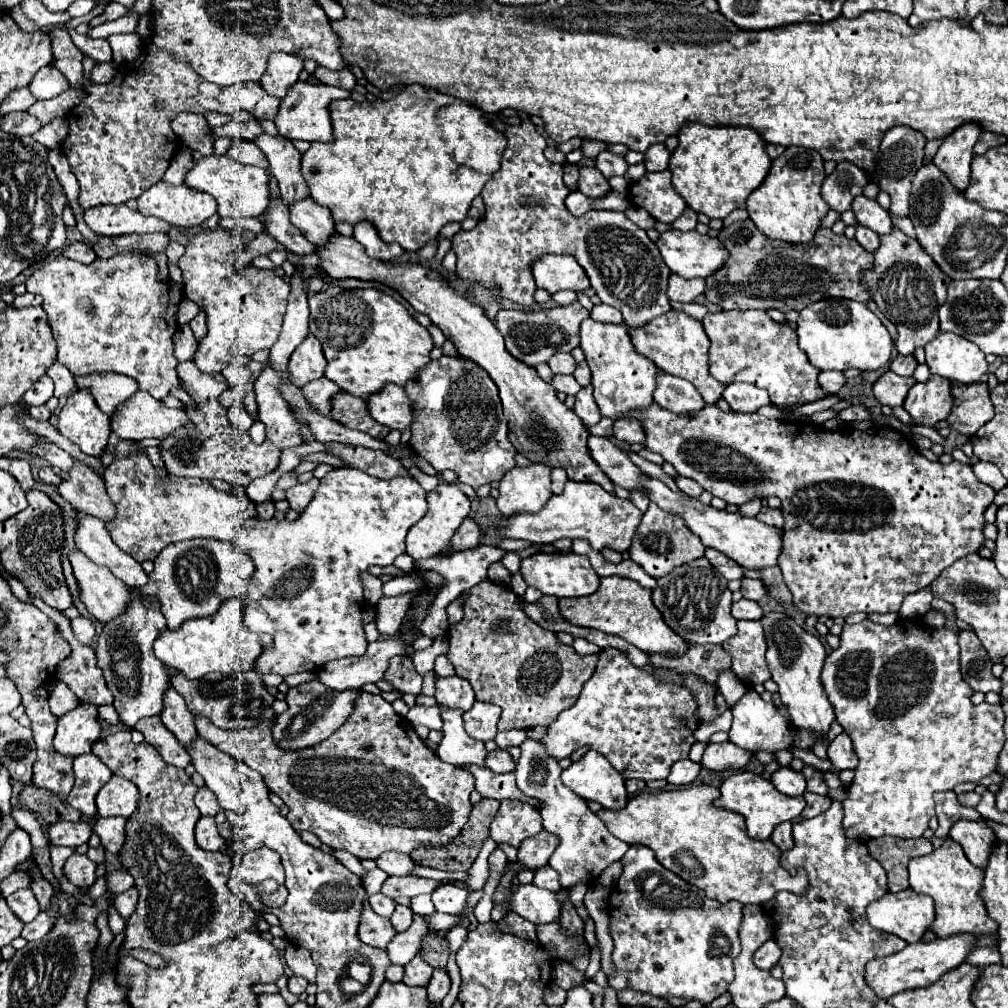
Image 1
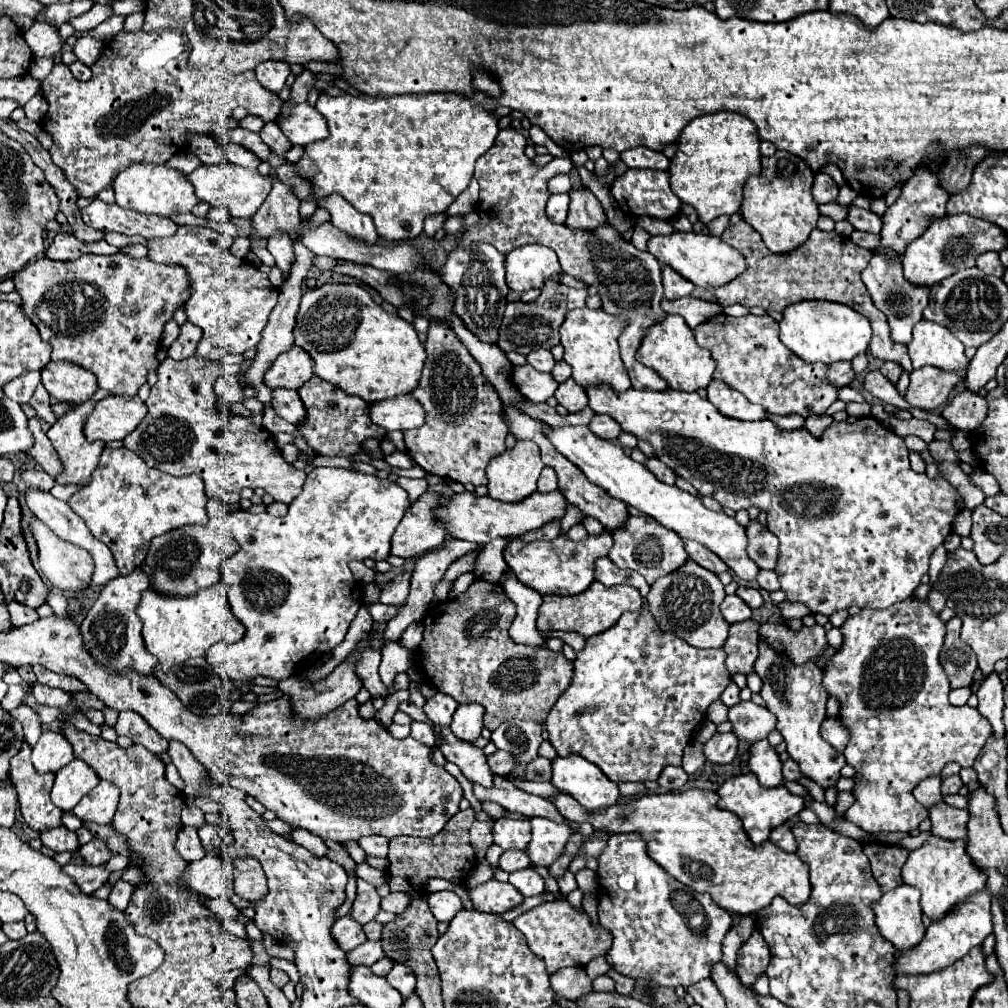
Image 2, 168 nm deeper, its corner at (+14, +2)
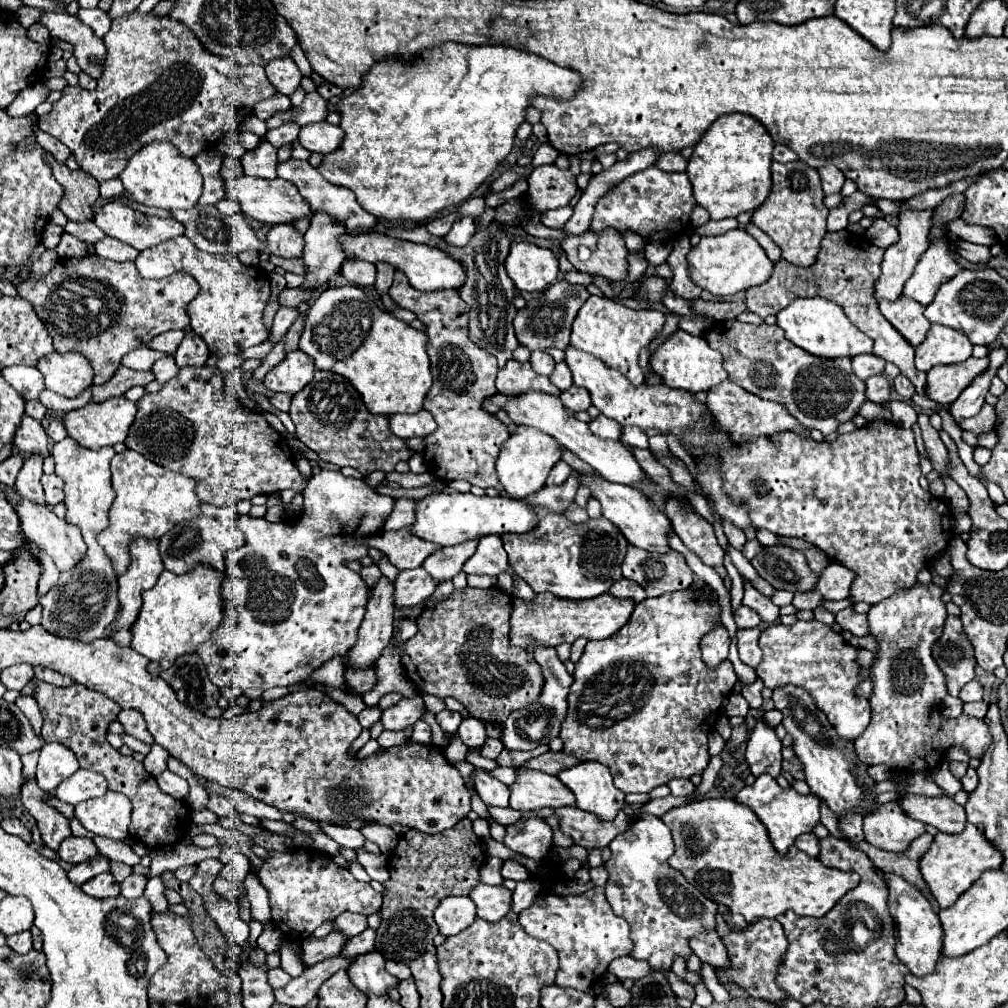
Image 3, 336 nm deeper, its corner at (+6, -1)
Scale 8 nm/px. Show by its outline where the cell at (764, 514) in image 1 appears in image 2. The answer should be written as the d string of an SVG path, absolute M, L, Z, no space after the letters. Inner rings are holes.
M751 520L747 526L747 538L749 538L749 556L757 562L759 568L773 570L777 564L777 538L769 532L767 526L763 526L759 520Z

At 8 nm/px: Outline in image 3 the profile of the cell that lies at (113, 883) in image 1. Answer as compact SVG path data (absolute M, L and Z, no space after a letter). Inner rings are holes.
M233 855L233 859L227 865L223 865L219 877L229 879L231 883L243 881L247 877L249 869L251 869L251 863L249 863L249 859L245 855Z

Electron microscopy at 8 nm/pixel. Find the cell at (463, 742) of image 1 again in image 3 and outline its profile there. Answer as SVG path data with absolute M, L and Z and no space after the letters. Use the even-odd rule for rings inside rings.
M477 769L475 789L487 807L507 807L509 805L509 787L491 777L487 771Z

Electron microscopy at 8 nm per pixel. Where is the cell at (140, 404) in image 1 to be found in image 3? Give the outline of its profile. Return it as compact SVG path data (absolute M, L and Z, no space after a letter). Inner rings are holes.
M121 395L121 397L111 397L109 401L103 401L103 403L89 403L77 411L69 411L63 415L61 421L67 429L67 435L73 437L81 447L101 449L105 445L115 445L125 441L127 431L135 419L135 413L137 413L135 403Z

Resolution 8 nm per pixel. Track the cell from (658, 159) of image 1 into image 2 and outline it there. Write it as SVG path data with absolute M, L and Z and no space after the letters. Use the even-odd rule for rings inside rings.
M645 146L625 150L625 154L621 154L621 160L629 168L653 168L653 170L667 170L669 168L669 158L663 152L655 152Z

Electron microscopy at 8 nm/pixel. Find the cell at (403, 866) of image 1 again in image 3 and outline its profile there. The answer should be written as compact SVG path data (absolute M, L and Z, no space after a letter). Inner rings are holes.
M365 825L365 829L361 829L363 837L377 843L383 855L389 855L395 845L397 845L397 835L393 833L391 827L383 827L383 825Z

